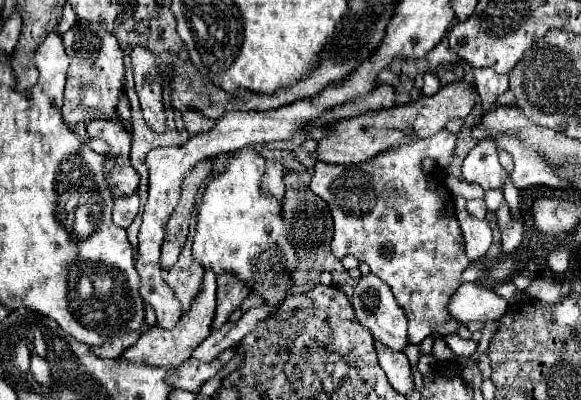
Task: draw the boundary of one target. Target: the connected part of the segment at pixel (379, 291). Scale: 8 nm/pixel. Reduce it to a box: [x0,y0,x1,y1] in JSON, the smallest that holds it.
[351,274,407,350]

